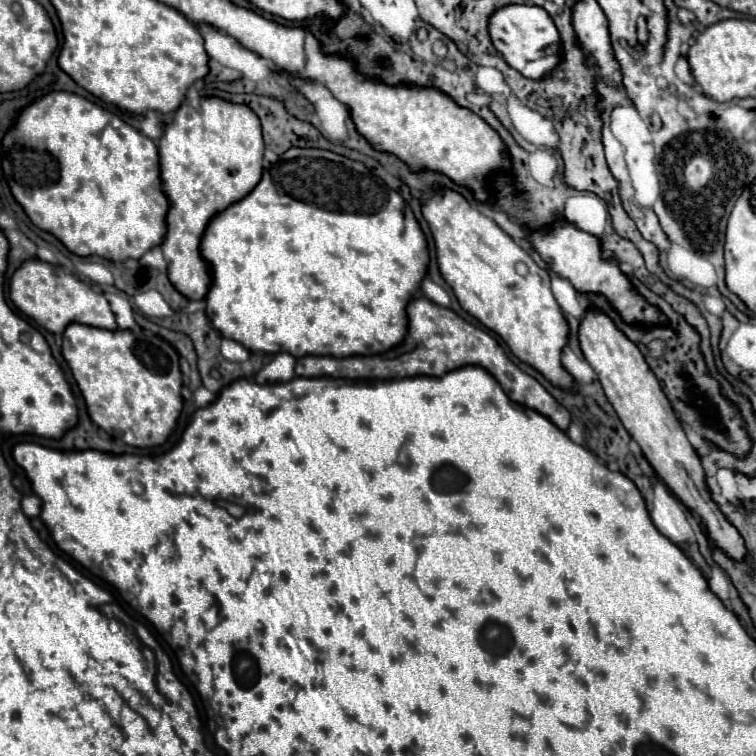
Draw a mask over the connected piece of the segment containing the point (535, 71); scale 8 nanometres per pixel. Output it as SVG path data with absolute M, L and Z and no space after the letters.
M505 5L489 15L489 37L509 67L529 79L541 79L561 61L561 41L545 9L537 5Z

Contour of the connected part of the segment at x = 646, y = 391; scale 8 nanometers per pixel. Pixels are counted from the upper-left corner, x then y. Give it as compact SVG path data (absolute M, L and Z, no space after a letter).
M589 307L583 313L583 317L579 319L577 335L581 351L589 361L589 365L595 369L609 403L613 405L615 413L619 415L629 435L639 443L649 465L655 469L661 481L673 491L673 495L701 517L709 537L717 543L717 547L721 547L731 559L741 561L745 555L743 539L737 533L737 529L723 517L719 507L713 503L705 485L701 459L687 441L683 427L669 405L669 399L661 391L659 381L649 369L639 347L621 329L617 329L615 321L599 307Z

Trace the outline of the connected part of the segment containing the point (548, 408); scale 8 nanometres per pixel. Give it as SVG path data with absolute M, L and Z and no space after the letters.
M415 297L407 305L407 335L405 339L393 347L399 349L397 357L351 357L351 359L337 359L337 357L301 357L297 359L295 375L297 377L341 377L341 379L365 379L365 377L377 377L377 379L401 379L401 377L415 377L415 375L429 375L439 377L447 371L453 371L463 365L479 365L485 367L503 387L503 391L515 401L529 409L535 409L537 413L551 419L561 431L569 427L569 413L563 405L559 405L551 393L535 381L531 375L523 373L503 351L503 347L487 335L487 331L467 323L461 319L455 311L447 307L439 307L427 297Z

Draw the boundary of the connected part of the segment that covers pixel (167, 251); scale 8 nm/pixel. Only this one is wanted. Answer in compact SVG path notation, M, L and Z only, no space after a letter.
M201 97L201 103L199 103L199 109L191 107L187 101L181 103L181 107L175 111L175 117L169 125L165 125L165 131L163 131L163 137L157 141L159 145L159 165L161 165L161 191L165 193L167 201L169 201L169 211L167 211L167 233L165 233L165 239L161 241L161 249L163 249L163 255L165 255L165 261L167 261L167 271L169 271L169 279L173 283L173 287L183 293L185 297L189 299L203 299L205 293L207 293L207 287L209 287L209 267L207 263L201 259L199 255L199 243L201 243L201 235L205 231L205 225L209 223L209 219L221 211L221 209L227 209L231 203L239 201L241 197L245 197L261 179L261 171L263 171L263 139L261 139L261 123L257 123L257 115L253 115L253 111L249 111L249 107L245 105L237 105L237 103L229 103L221 97Z

